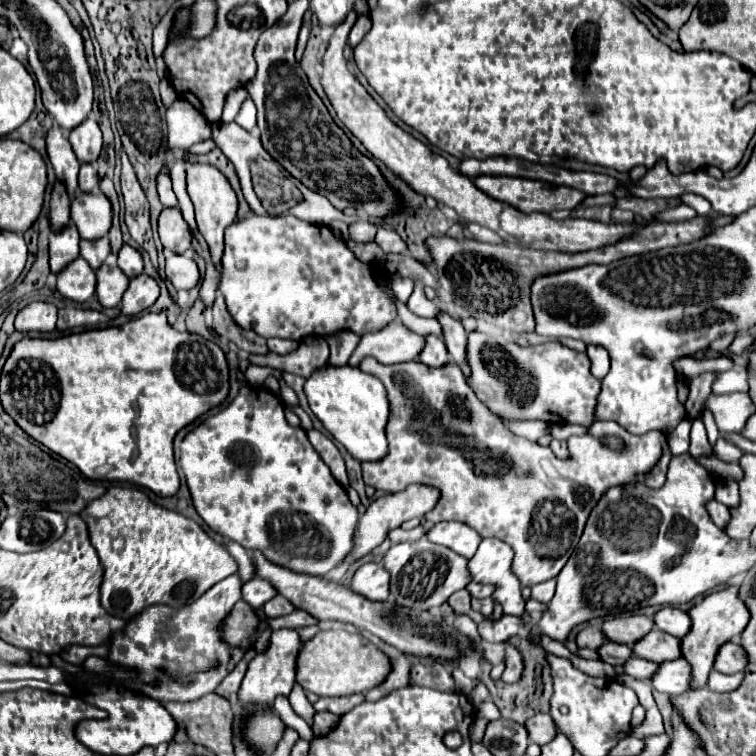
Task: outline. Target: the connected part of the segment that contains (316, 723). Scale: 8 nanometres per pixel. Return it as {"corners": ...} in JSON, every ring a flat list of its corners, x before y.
{"corners":[[317,712,313,716,313,726,311,726,313,734,315,736,325,736,333,730,333,726,337,726,337,722,339,722,339,716,335,716,331,712]]}

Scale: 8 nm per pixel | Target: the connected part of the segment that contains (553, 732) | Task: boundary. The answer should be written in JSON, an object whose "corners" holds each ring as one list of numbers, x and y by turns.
{"corners":[[537,714,537,716,529,718,525,726,529,728,529,738,539,746,545,746,559,734,559,728,553,722,551,714]]}

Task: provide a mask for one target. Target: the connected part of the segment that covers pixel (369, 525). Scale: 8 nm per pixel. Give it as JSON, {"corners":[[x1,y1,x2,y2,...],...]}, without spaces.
{"corners":[[413,484,409,486,405,492,397,492,397,494,385,494,377,500,373,500,367,508,367,512,359,518,359,524,357,524,357,532,355,532,355,538,353,538,353,550,351,554,345,558,347,562,357,562,361,560,363,556,371,554,385,538,387,534,401,526,405,520,411,520,411,518,419,518,423,516,425,512,433,510,433,506,437,504,437,496,439,492,435,488,429,488,429,486,423,486,423,484]]}

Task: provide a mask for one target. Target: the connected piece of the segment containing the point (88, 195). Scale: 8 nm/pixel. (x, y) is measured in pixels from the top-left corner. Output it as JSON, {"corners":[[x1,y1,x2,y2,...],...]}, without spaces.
{"corners":[[77,190,73,194,73,202,71,202,71,220,77,224,77,230,81,234,81,238,85,240,95,240,97,236,105,236,111,228,111,202,105,194,97,192,81,192]]}

